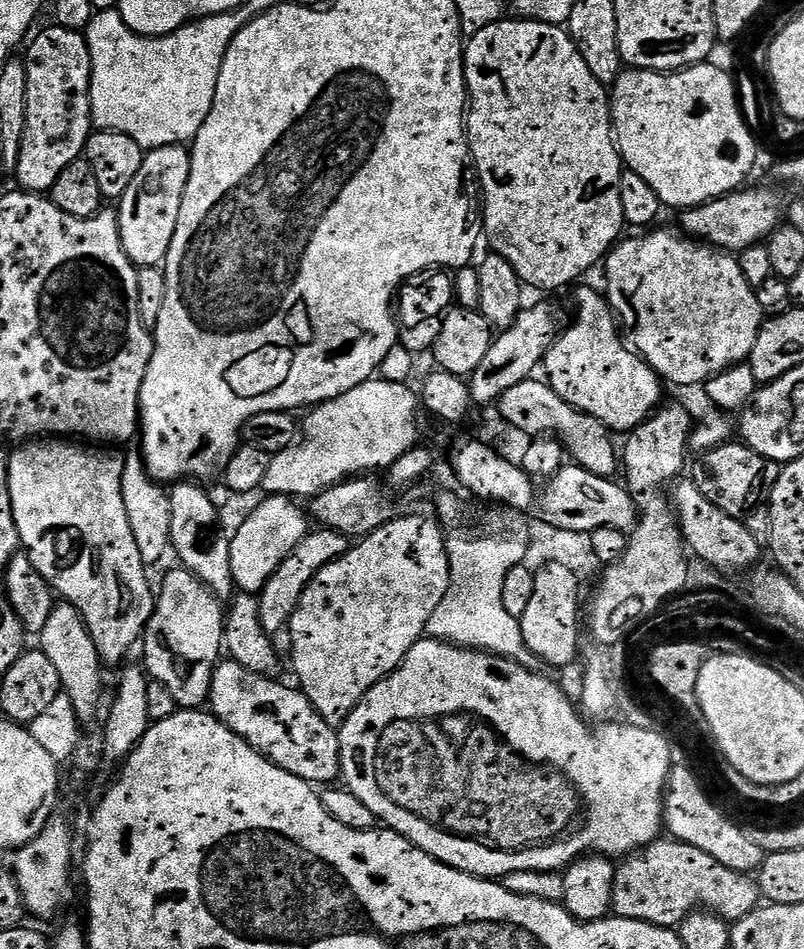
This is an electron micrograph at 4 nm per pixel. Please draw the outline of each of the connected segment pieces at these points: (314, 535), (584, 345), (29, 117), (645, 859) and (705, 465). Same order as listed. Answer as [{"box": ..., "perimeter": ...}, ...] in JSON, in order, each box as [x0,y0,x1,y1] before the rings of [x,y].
[{"box":[258,530,350,634],"perimeter":[[[312,530],[307,536],[298,542],[298,546],[278,566],[278,570],[266,582],[266,586],[258,594],[260,598],[260,609],[262,610],[262,626],[269,634],[277,634],[289,627],[292,622],[292,615],[306,590],[310,586],[313,578],[326,567],[327,564],[333,564],[339,556],[344,556],[350,547],[349,537],[342,532],[333,532],[331,530]]]},{"box":[542,288,662,434],"perimeter":[[[579,288],[575,289],[577,290],[576,300],[580,303],[576,308],[576,321],[565,332],[563,329],[557,335],[552,349],[544,355],[542,372],[545,372],[543,375],[548,385],[567,404],[573,404],[580,412],[590,414],[613,433],[627,434],[661,407],[662,381],[655,370],[626,343],[625,337],[618,331],[617,321],[614,319],[612,309],[608,306],[607,299],[601,293],[599,296],[592,288]]]},{"box":[14,26,94,194],"perimeter":[[[51,26],[37,31],[27,45],[28,56],[23,57],[26,66],[26,134],[22,134],[22,150],[14,175],[21,189],[37,194],[51,193],[54,182],[58,182],[62,170],[70,162],[85,155],[88,138],[94,131],[92,122],[92,59],[84,32]]]},{"box":[612,838,761,929],"perimeter":[[[661,838],[621,859],[614,878],[612,912],[627,920],[647,922],[659,928],[675,929],[688,917],[688,913],[697,910],[707,910],[723,920],[735,922],[746,918],[746,914],[761,907],[761,904],[760,885],[751,875],[730,870],[710,858],[706,850],[698,850],[698,846],[683,844],[675,838]]]},{"box":[690,442,778,518],"perimeter":[[[725,442],[703,453],[692,472],[690,468],[690,478],[698,490],[702,490],[702,494],[706,494],[714,506],[718,506],[718,510],[744,518],[771,493],[772,484],[778,475],[778,465],[776,461],[768,460],[743,442],[732,443]]]}]

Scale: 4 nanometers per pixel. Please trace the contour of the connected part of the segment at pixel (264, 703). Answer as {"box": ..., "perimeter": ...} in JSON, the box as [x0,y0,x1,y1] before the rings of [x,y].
{"box":[208,659,341,786],"perimeter":[[[221,659],[214,670],[214,678],[210,686],[208,704],[213,716],[230,730],[234,730],[246,743],[254,746],[267,760],[274,762],[282,770],[308,781],[313,786],[328,786],[332,780],[341,775],[340,770],[340,737],[337,729],[331,728],[318,714],[318,710],[308,701],[299,687],[279,684],[279,679],[254,674],[254,670],[246,670],[236,660]]]}

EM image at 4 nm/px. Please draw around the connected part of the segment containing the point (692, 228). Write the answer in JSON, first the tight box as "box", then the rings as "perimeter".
{"box":[679,188,784,254],"perimeter":[[[748,188],[719,196],[697,208],[685,208],[679,213],[679,227],[687,235],[711,247],[719,248],[729,254],[739,254],[743,248],[761,243],[780,227],[784,216],[784,200],[772,188]]]}

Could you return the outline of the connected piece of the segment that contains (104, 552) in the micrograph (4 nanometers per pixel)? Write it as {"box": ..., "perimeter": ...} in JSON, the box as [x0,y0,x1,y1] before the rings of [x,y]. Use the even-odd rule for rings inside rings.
{"box":[8,438,156,665],"perimeter":[[[36,438],[31,442],[24,442],[20,448],[14,451],[8,458],[8,489],[10,490],[10,502],[16,529],[20,535],[20,543],[23,551],[30,558],[36,573],[44,580],[47,580],[52,587],[53,593],[61,601],[74,605],[83,616],[90,634],[94,638],[94,646],[98,646],[98,654],[105,665],[116,664],[132,647],[141,643],[144,628],[148,625],[152,611],[156,608],[156,596],[154,588],[148,585],[148,576],[144,573],[146,562],[138,554],[138,542],[134,542],[134,534],[130,530],[130,518],[126,514],[126,502],[122,498],[122,474],[124,473],[124,460],[116,457],[112,452],[103,452],[100,446],[85,446],[80,442],[73,442],[68,438]]]}

